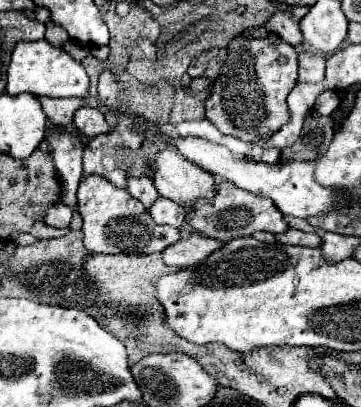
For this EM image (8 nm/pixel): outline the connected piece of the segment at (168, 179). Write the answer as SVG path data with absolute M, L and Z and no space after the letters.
M174 147L154 157L154 185L158 193L184 207L192 207L198 199L212 201L216 195L216 179L176 153Z

